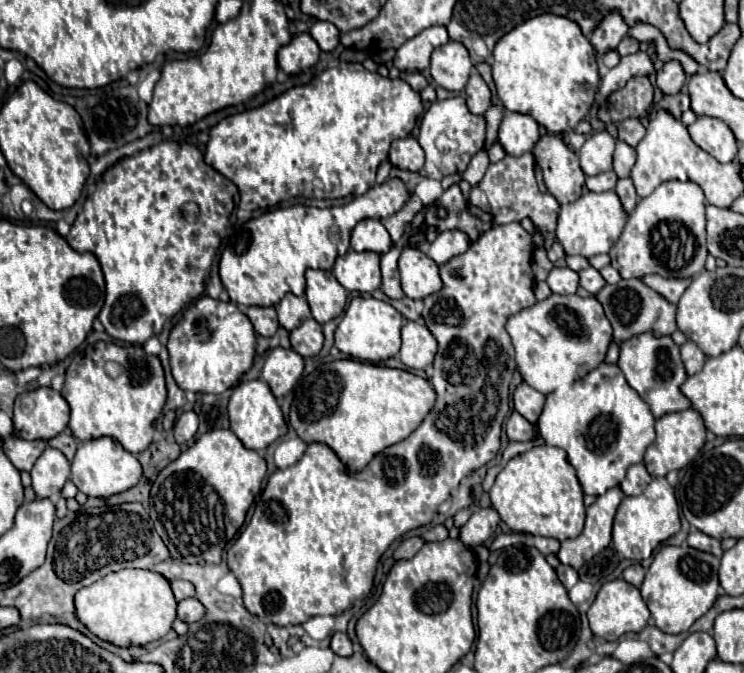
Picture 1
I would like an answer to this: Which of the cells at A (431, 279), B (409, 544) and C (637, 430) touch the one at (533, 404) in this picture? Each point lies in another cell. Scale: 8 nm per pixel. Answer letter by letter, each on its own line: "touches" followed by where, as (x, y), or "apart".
A: apart
B: apart
C: touches (542, 409)

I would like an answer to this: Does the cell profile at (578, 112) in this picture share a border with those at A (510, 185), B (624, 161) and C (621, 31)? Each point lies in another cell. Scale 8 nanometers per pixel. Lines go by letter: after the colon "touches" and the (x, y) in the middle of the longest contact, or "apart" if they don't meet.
A: apart
B: apart
C: touches (593, 48)

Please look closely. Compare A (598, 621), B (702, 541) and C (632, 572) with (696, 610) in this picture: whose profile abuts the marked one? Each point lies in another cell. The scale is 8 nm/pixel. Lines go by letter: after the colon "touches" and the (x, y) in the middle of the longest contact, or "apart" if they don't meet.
A: touches (646, 604)
B: touches (701, 550)
C: touches (643, 578)

